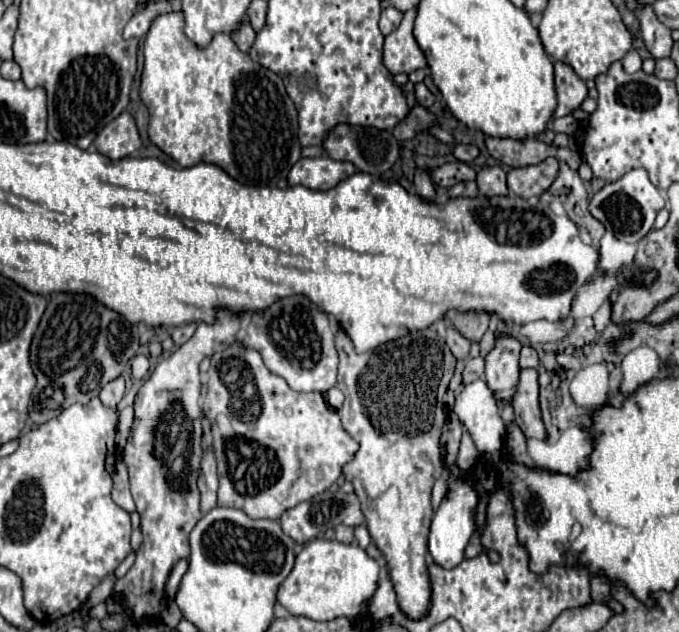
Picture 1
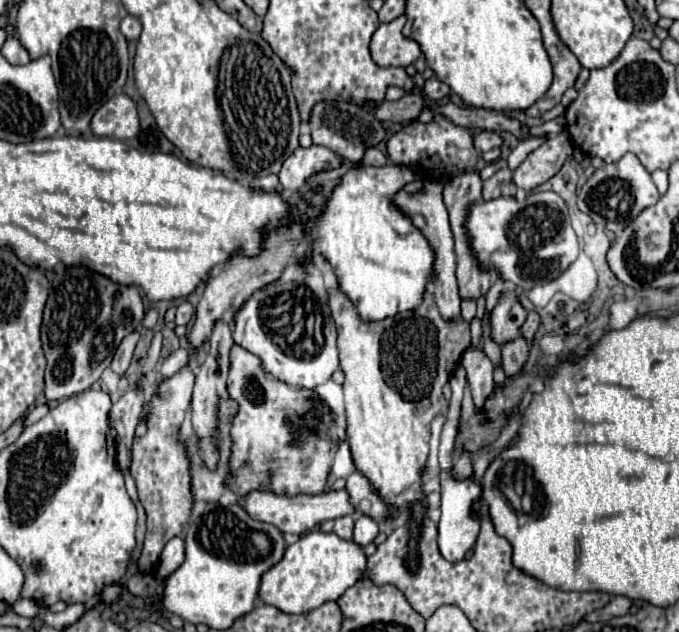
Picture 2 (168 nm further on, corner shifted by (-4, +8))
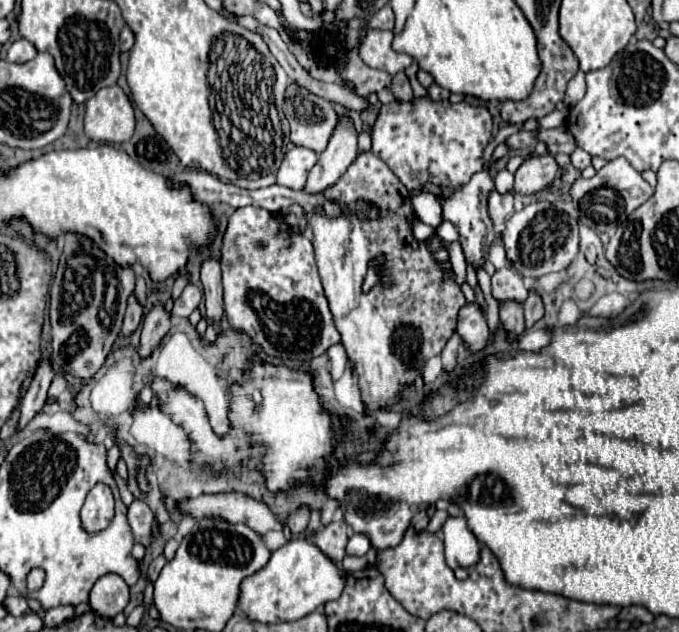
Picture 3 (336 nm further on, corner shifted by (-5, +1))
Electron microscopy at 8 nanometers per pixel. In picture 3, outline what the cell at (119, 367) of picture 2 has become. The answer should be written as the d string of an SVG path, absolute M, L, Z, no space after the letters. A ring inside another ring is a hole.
M133 295L127 305L127 313L125 313L125 321L123 321L123 335L129 339L141 327L141 321L143 321L143 309L135 301L135 295Z

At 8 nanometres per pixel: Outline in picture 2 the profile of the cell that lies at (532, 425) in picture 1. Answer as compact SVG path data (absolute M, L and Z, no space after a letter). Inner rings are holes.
M520 334L514 340L502 344L502 368L506 374L516 374L528 358L528 342Z

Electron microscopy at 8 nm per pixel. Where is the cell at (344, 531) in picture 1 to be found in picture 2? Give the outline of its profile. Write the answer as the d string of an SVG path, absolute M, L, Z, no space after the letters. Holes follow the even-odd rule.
M342 516L334 520L332 532L338 534L342 540L352 540L352 528L354 528L354 518L352 516Z

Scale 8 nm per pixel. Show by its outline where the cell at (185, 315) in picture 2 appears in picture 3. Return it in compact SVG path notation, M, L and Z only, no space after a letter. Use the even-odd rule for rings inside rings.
M187 285L187 287L183 289L183 295L175 301L171 315L173 315L175 319L187 319L187 317L199 307L199 301L201 301L199 289L197 289L195 285Z

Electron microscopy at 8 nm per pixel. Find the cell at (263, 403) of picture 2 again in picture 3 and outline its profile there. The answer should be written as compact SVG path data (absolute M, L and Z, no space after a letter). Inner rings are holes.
M301 505L297 511L293 511L291 517L289 517L289 529L291 529L293 533L305 531L307 521L309 521L309 513L311 513L311 509L309 509L307 505Z

